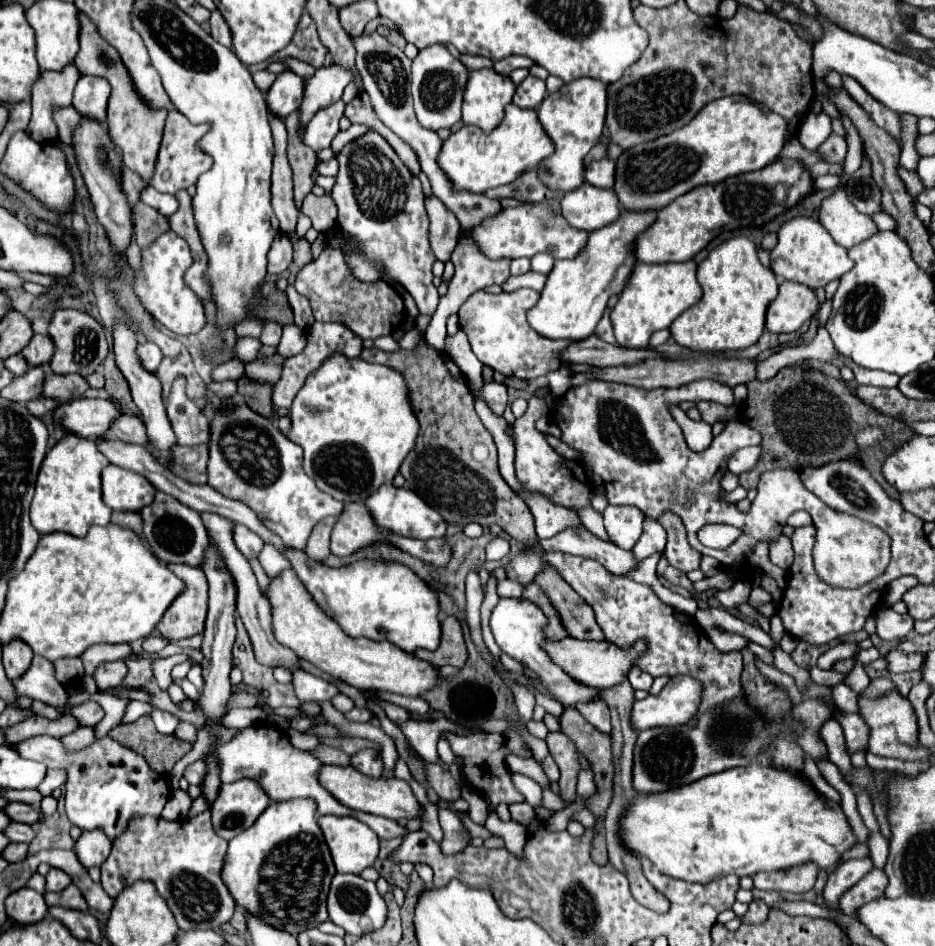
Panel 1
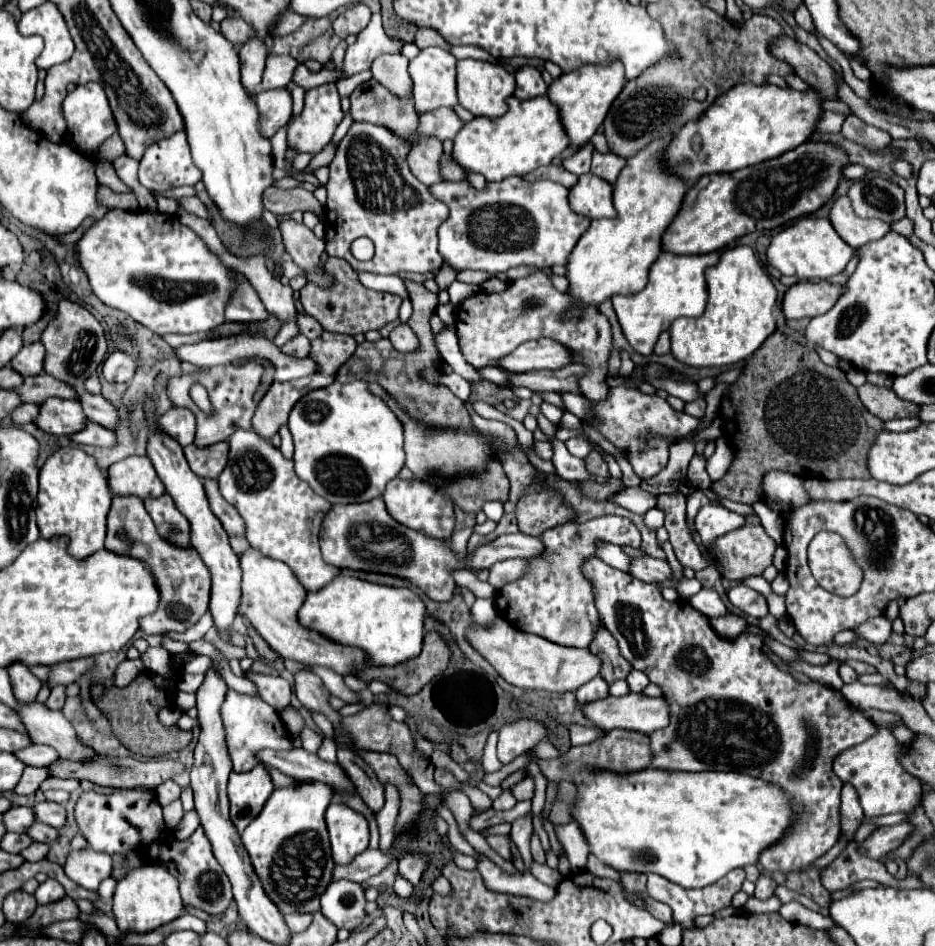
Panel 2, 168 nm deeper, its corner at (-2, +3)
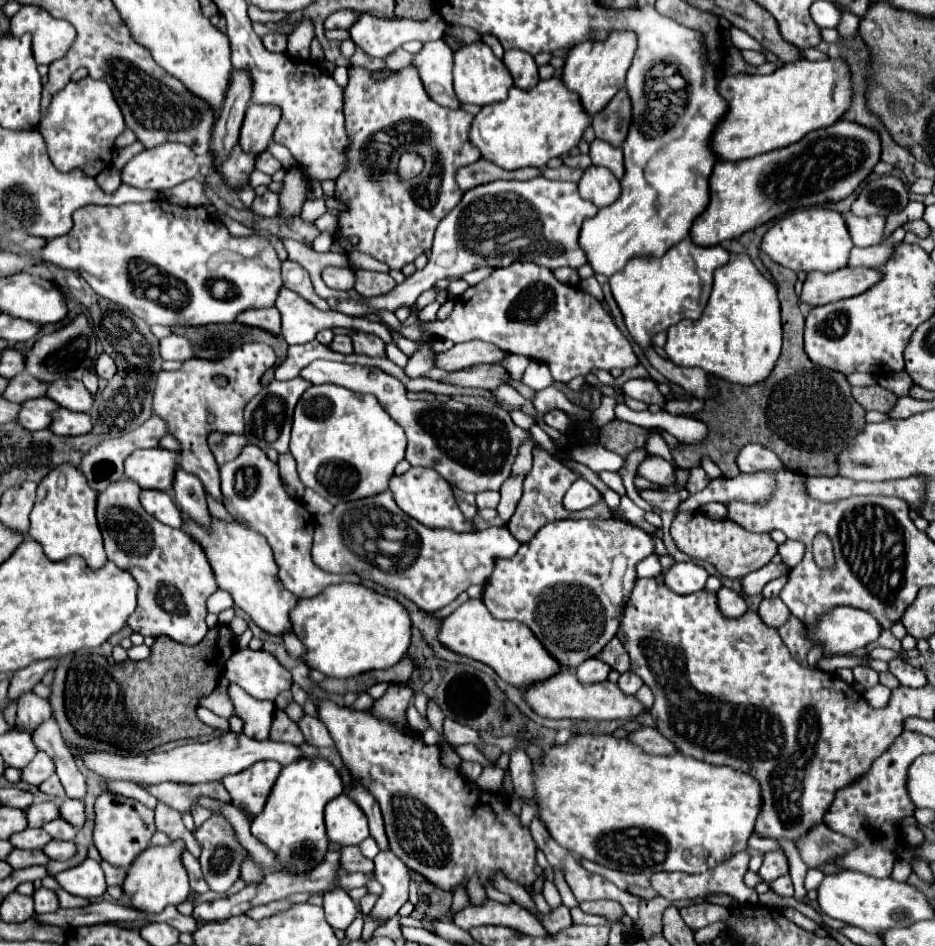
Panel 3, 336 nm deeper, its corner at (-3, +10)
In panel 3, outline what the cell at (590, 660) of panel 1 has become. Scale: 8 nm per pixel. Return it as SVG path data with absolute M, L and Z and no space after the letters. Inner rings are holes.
M467 600L451 616L443 618L439 628L439 642L455 654L473 658L493 668L501 680L517 688L549 678L561 670L561 666L547 654L539 640L535 640L527 626L523 626L521 622L491 618L481 600Z

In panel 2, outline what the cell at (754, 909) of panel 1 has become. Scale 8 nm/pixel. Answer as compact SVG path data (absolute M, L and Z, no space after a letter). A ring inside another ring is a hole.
M762 875L762 877L758 879L758 883L756 883L754 897L756 897L756 899L768 899L768 897L772 897L774 889L776 889L776 883L774 883L770 877Z

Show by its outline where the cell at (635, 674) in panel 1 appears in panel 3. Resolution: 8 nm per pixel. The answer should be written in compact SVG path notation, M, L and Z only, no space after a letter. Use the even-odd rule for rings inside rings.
M625 672L625 674L621 674L621 676L619 676L617 686L619 686L619 690L623 690L623 694L633 696L633 694L643 686L643 680L641 680L639 676L631 674L631 672Z

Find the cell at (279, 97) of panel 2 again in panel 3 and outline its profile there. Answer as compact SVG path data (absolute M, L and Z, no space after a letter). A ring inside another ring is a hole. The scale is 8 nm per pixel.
M249 106L245 112L245 120L241 126L239 146L243 152L261 154L273 142L273 132L281 114L275 106Z

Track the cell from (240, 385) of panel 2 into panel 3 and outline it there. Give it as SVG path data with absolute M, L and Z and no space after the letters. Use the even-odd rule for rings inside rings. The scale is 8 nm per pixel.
M243 344L237 350L231 352L231 356L227 356L225 360L217 360L217 362L209 362L209 360L197 360L191 358L187 362L183 362L183 366L175 372L159 372L157 384L155 384L155 394L153 394L153 414L159 416L161 420L167 422L171 436L181 444L181 460L179 466L185 472L195 474L203 488L221 502L221 488L219 488L219 466L207 446L207 434L213 430L219 432L229 432L229 434L243 434L243 410L247 406L247 402L261 390L261 376L267 368L271 368L275 364L275 352L271 346L267 344ZM223 376L223 378L221 378ZM223 380L223 382L219 382ZM213 414L213 422L207 422L207 416Z

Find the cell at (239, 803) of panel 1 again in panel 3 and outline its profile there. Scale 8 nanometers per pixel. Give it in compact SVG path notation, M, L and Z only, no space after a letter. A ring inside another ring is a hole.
M263 760L255 762L255 766L249 766L247 770L241 770L239 774L223 778L221 782L231 794L233 806L257 816L263 810L281 768L283 766L279 766L279 762Z

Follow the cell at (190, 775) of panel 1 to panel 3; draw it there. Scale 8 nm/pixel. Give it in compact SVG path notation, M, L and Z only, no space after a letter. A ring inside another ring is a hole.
M37 752L37 756L21 770L21 780L33 786L39 786L43 780L47 780L55 772L55 764L45 752Z

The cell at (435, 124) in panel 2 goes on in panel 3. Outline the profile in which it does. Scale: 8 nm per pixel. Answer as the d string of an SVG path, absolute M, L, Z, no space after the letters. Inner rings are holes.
M349 66L347 68L349 82L343 90L343 106L345 106L345 120L347 120L347 132L351 134L351 148L349 148L349 168L337 178L337 198L349 206L347 212L341 212L339 224L341 224L341 240L339 244L345 246L345 250L361 250L365 254L371 254L379 262L387 264L389 268L401 270L405 264L413 262L419 254L425 254L425 250L431 250L435 226L441 222L441 218L455 208L463 196L455 182L455 172L463 166L469 166L479 160L479 150L471 146L471 140L467 138L473 114L449 110L439 104L435 104L419 78L419 72L415 66L405 66L401 70L391 70L391 74L383 80L375 80L367 68L361 66ZM405 152L421 154L425 160L425 168L417 178L411 180L399 180L397 178L397 162L399 156ZM349 236L357 236L359 244L349 244Z

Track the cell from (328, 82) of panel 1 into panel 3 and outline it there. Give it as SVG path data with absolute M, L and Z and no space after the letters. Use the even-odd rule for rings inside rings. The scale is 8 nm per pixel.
M363 14L349 28L351 40L363 48L369 56L383 58L395 52L401 44L409 40L439 40L445 30L443 18L415 21L412 19L379 20Z

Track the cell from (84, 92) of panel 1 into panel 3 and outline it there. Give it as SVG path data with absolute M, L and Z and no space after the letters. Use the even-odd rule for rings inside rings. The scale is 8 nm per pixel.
M87 76L79 82L69 82L51 98L49 110L37 130L41 132L47 144L47 154L59 172L79 168L95 178L101 170L111 166L115 138L125 130L125 120L107 82Z

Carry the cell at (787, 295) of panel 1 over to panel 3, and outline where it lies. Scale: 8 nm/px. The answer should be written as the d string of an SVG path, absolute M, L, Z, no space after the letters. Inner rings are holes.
M845 266L829 274L809 272L807 280L803 282L801 302L807 302L811 306L823 306L829 302L857 296L869 290L879 280L879 270L867 266Z

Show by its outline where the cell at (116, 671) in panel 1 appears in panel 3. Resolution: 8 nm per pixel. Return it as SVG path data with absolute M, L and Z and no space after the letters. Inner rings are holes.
M41 660L41 662L33 662L31 666L23 668L23 670L17 670L11 678L11 684L9 684L9 692L7 692L7 698L9 700L17 700L19 696L23 696L27 690L31 690L43 676L49 668L55 668L55 660Z

